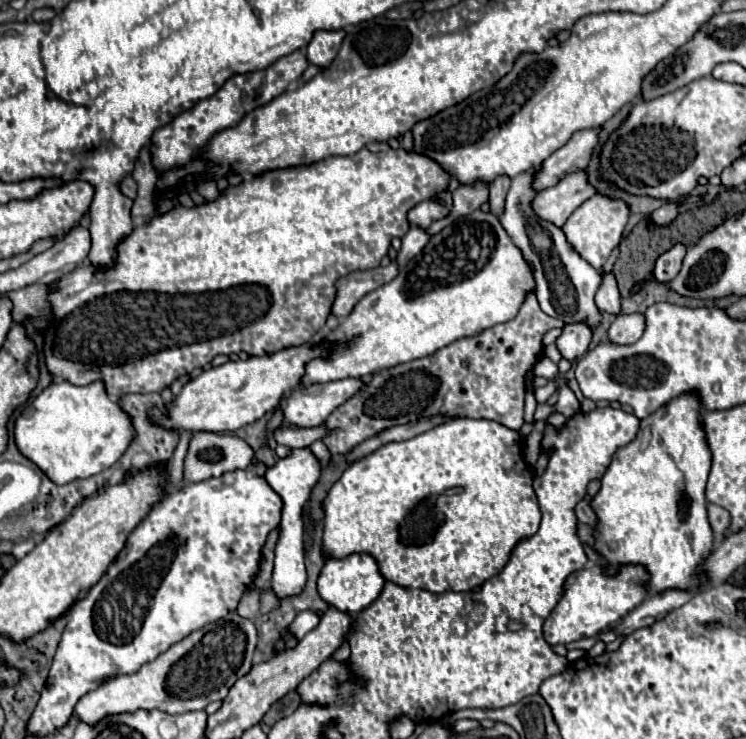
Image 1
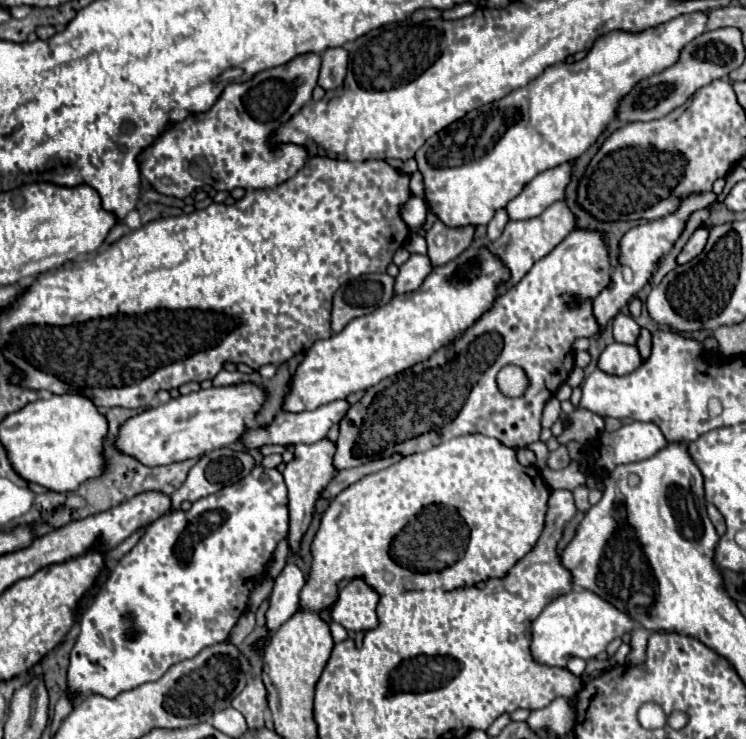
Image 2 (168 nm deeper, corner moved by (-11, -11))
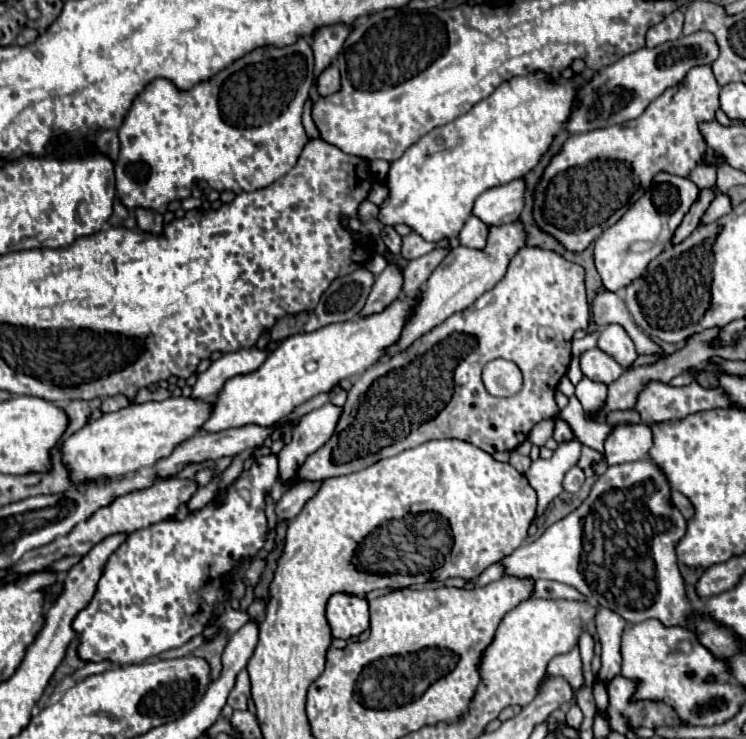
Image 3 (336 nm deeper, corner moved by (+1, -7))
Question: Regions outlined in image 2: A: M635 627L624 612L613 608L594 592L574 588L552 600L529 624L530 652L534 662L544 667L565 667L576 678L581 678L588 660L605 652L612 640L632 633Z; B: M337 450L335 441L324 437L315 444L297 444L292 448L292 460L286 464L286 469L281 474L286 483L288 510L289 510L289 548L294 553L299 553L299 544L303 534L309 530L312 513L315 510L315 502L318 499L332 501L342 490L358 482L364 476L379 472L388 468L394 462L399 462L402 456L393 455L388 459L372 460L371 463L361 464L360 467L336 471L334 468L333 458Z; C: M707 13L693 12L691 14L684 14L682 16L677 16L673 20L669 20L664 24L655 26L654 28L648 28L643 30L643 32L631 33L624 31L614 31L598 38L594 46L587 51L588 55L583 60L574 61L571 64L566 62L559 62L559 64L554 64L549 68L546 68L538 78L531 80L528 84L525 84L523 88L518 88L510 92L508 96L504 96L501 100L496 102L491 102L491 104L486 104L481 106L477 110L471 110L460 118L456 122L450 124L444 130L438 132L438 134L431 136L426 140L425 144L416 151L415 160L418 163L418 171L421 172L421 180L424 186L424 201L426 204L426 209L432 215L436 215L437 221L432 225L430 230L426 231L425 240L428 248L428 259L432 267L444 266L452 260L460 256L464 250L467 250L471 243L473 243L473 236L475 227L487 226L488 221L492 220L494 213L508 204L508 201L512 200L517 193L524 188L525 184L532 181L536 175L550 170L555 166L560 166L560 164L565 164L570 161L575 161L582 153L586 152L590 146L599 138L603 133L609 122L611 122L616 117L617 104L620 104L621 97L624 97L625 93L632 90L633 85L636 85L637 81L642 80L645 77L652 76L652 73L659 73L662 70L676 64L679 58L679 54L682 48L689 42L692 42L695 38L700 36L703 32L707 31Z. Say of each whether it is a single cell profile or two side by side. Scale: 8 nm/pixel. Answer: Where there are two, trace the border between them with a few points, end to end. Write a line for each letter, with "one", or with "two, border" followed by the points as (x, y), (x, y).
A: two, border (586, 661), (581, 657), (574, 656), (565, 666)
B: two, border (336, 471), (321, 490), (319, 494), (321, 498)
C: two, border (437, 221), (453, 229), (467, 226), (474, 227)

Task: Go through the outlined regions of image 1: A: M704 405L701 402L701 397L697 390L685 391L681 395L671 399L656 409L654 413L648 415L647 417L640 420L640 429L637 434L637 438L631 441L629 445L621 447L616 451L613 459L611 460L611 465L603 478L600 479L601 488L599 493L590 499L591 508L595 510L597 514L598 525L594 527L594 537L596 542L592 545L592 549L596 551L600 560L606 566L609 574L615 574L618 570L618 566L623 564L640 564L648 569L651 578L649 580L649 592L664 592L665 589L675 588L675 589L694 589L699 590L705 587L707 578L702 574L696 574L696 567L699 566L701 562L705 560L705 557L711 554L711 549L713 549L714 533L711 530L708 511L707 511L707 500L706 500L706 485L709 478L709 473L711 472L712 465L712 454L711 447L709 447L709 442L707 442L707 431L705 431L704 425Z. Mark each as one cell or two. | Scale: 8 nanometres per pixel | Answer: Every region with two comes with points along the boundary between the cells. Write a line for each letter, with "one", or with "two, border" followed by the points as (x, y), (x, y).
A: one

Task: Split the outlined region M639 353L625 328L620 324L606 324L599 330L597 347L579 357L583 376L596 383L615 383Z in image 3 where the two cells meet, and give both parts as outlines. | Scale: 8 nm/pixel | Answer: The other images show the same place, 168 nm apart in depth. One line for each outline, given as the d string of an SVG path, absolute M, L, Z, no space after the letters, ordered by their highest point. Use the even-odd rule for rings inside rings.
M606 324L599 330L597 348L612 356L624 371L629 369L639 356L632 338L620 324Z
M597 347L583 352L579 359L583 376L596 383L613 384L625 372L612 356Z

